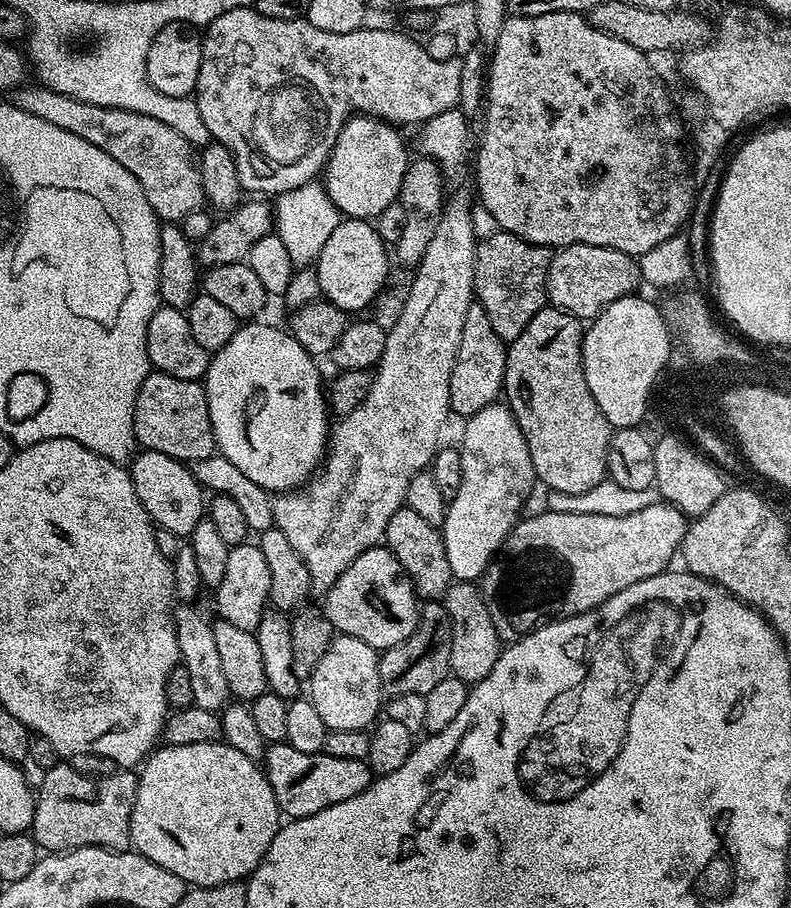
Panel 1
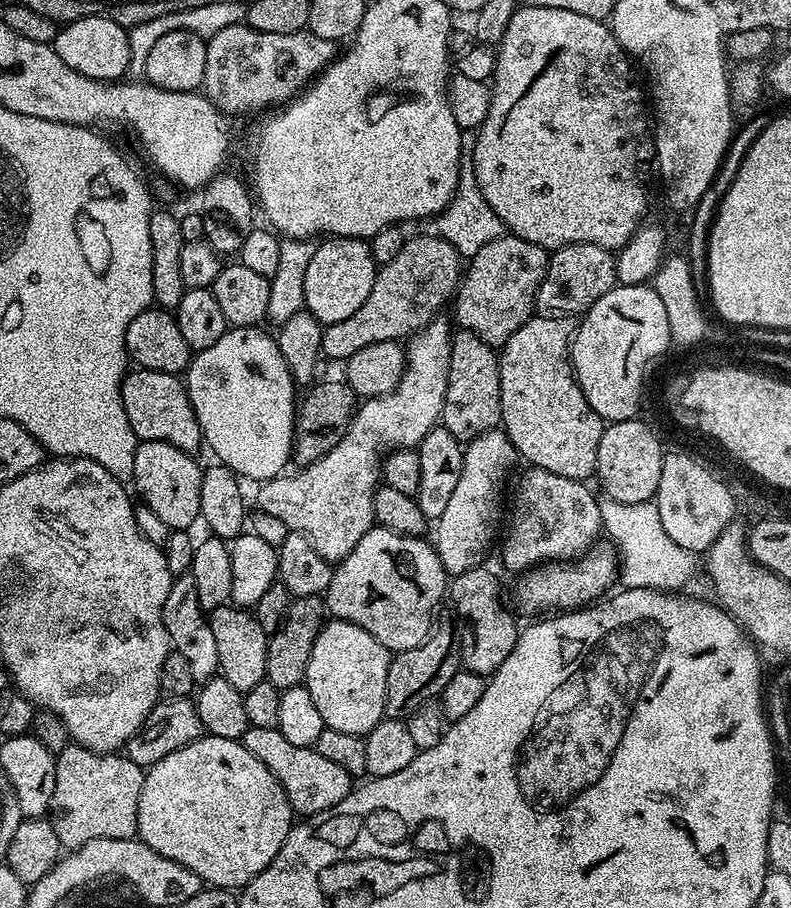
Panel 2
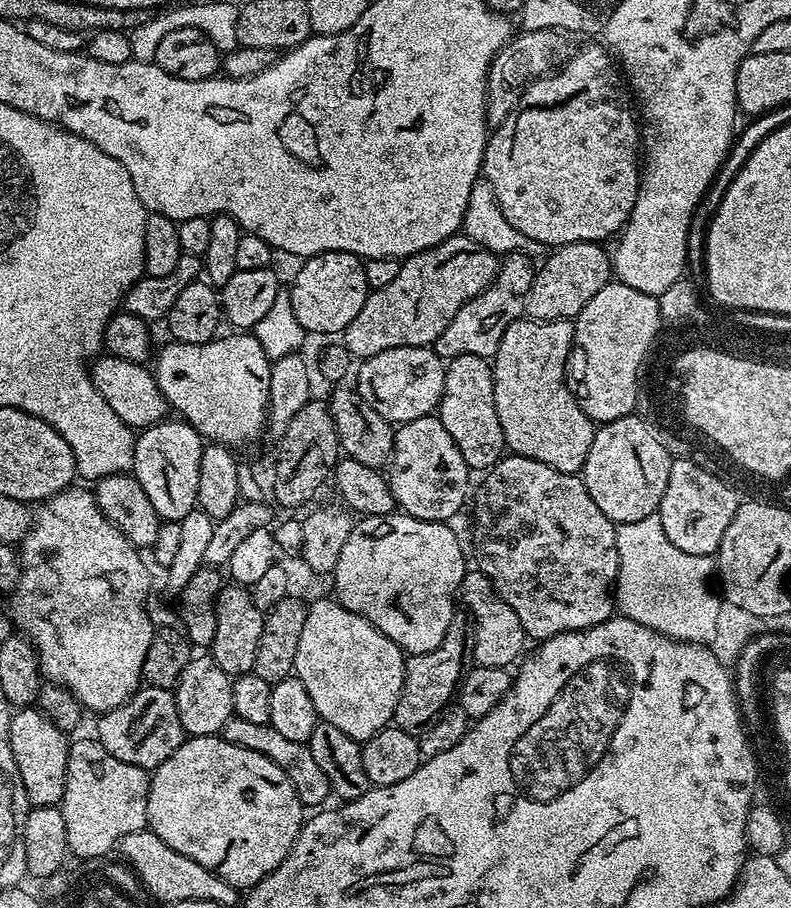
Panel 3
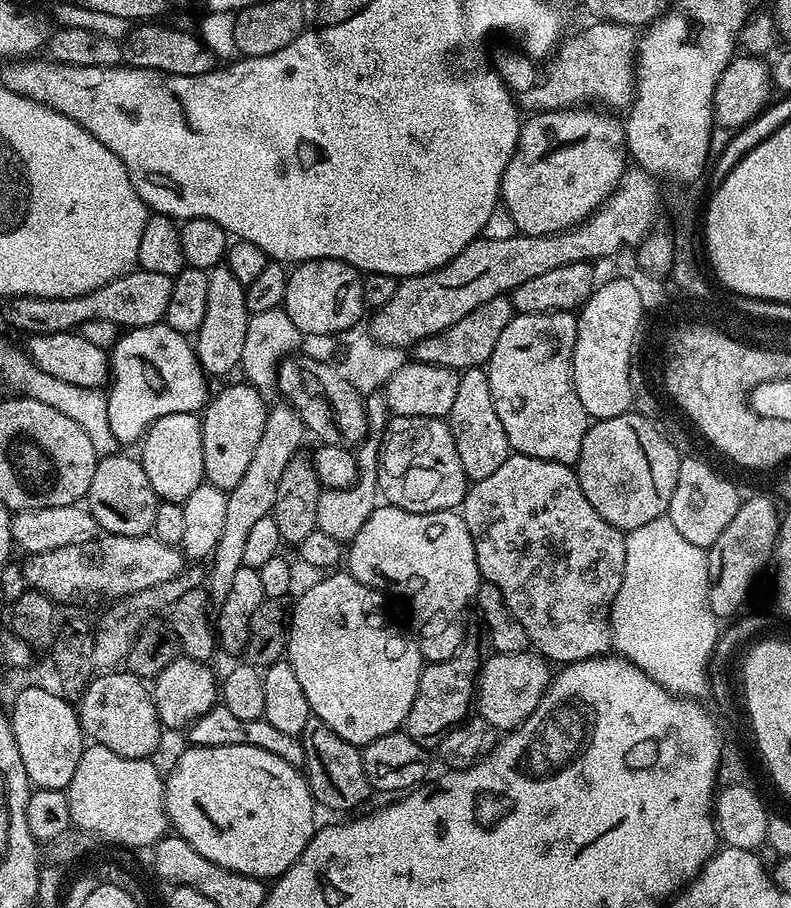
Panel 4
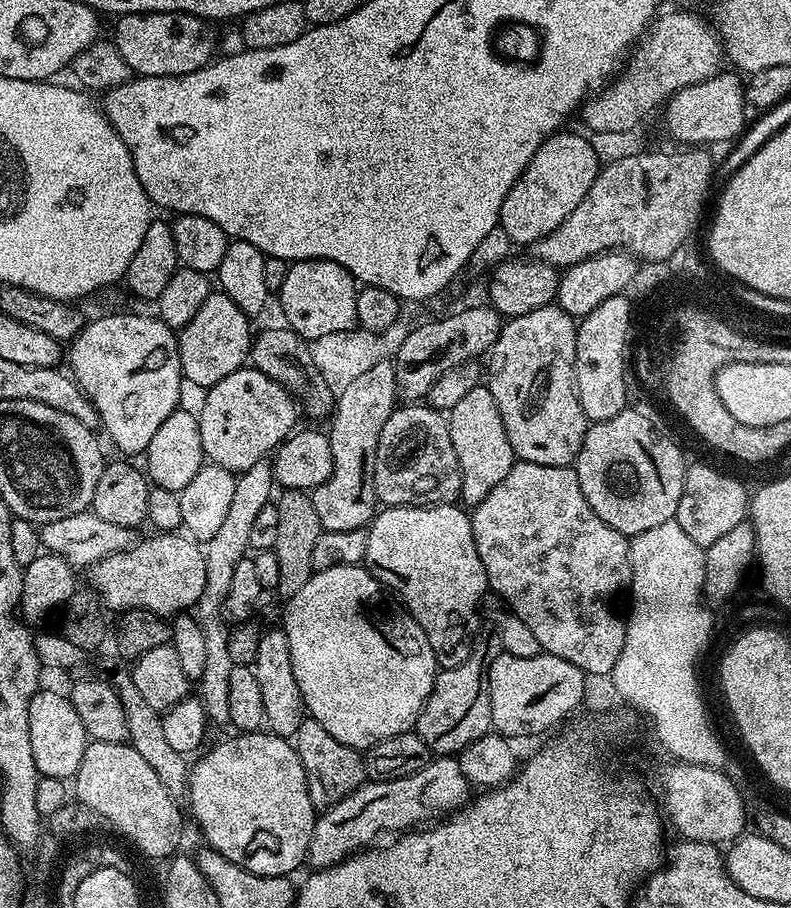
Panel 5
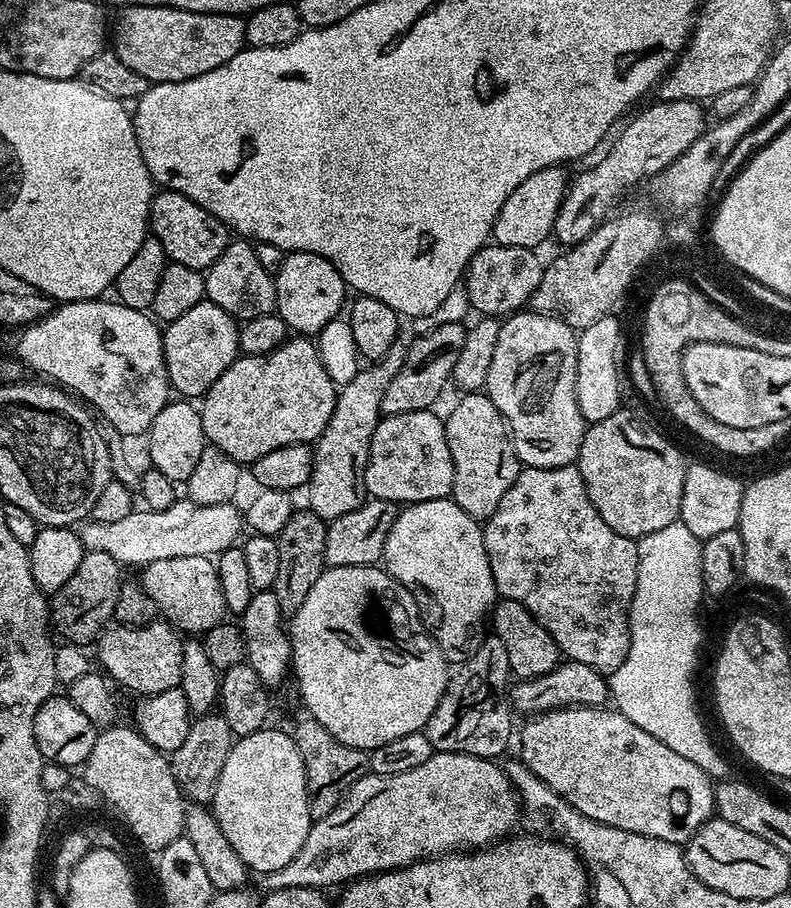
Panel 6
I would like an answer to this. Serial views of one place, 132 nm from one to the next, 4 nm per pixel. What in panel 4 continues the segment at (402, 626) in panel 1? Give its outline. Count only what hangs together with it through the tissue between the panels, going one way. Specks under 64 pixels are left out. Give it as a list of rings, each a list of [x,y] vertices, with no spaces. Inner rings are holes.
[[[377,506],[347,545],[346,568],[358,582],[381,590],[393,588],[408,599],[415,635],[427,663],[442,662],[460,649],[466,635],[464,611],[475,601],[482,577],[470,530],[459,511],[407,512]]]

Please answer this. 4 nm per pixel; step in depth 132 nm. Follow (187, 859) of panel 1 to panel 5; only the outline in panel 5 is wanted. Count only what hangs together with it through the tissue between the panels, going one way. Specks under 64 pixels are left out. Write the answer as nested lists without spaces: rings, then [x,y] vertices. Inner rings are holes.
[[[267,730],[245,732],[233,737],[233,740],[222,741],[210,752],[205,751],[199,757],[201,760],[191,765],[186,804],[192,807],[196,824],[208,839],[205,840],[207,847],[254,874],[288,876],[300,863],[305,863],[318,815],[310,802],[302,762],[285,737],[274,736]]]

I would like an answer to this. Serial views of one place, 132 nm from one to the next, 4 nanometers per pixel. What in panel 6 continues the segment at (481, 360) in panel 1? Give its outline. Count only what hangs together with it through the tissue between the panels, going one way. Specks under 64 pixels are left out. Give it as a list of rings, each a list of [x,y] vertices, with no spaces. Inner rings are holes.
[[[483,391],[469,392],[452,408],[444,420],[446,442],[450,446],[450,458],[454,458],[454,486],[451,500],[466,514],[483,522],[494,514],[498,502],[506,498],[506,490],[514,486],[522,470],[520,460],[512,445],[512,437],[504,415]]]

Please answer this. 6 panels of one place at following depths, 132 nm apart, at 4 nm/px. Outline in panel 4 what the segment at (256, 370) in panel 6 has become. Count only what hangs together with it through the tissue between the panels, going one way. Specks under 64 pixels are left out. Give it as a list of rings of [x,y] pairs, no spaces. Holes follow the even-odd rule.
[[[247,382],[239,383],[222,389],[217,396],[215,393],[209,399],[200,425],[204,479],[224,492],[238,486],[242,474],[246,474],[246,466],[250,466],[250,458],[254,458],[258,438],[262,438],[269,410],[269,405],[259,396],[256,388]]]

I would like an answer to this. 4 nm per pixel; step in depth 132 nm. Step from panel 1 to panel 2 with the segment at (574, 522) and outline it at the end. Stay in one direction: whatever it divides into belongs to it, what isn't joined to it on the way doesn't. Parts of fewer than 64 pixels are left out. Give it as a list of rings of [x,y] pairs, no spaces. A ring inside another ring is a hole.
[[[597,542],[583,556],[577,556],[574,560],[549,560],[537,564],[536,567],[519,573],[515,580],[511,603],[514,608],[516,603],[517,613],[525,612],[532,616],[528,618],[536,618],[553,610],[583,610],[599,601],[609,591],[607,588],[612,583],[617,583],[618,553],[611,543]]]

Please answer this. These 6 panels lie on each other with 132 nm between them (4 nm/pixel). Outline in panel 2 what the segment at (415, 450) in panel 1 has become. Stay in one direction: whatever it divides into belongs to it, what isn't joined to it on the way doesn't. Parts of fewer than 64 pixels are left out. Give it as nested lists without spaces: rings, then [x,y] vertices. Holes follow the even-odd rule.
[[[437,318],[430,321],[422,330],[409,336],[406,341],[404,373],[393,392],[385,396],[373,396],[365,399],[357,407],[352,420],[348,423],[346,434],[318,462],[301,467],[293,476],[281,474],[272,480],[265,480],[256,492],[256,508],[274,518],[282,518],[286,526],[294,532],[300,532],[329,562],[339,562],[362,542],[362,538],[376,524],[376,489],[382,480],[382,457],[393,450],[415,449],[430,434],[430,430],[440,424],[442,406],[446,402],[446,382],[450,374],[450,350],[454,328]]]

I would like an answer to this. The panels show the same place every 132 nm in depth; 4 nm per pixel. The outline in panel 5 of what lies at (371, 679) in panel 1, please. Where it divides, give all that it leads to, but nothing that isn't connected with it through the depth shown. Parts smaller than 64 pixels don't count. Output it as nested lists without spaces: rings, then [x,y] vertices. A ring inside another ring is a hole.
[[[343,564],[342,566],[330,566],[330,570],[313,572],[306,582],[306,586],[302,586],[302,590],[298,590],[298,594],[290,597],[287,604],[288,609],[284,612],[282,627],[290,642],[290,662],[294,666],[294,678],[298,678],[298,690],[302,694],[307,715],[311,719],[322,722],[322,726],[326,726],[326,730],[330,730],[330,734],[334,734],[334,738],[338,738],[338,742],[346,742],[346,746],[357,750],[367,750],[373,744],[377,744],[379,740],[385,740],[415,729],[418,714],[436,681],[438,665],[434,658],[434,650],[430,650],[430,642],[426,638],[422,626],[418,626],[416,619],[389,595],[384,585],[370,575],[367,567],[360,564]]]

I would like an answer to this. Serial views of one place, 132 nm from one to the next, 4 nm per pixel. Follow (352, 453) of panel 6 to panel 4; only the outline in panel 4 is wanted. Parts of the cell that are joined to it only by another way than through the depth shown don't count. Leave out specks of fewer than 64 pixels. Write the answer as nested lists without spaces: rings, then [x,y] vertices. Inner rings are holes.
[[[380,394],[369,395],[365,399],[364,409],[368,419],[368,434],[354,452],[356,457],[356,480],[348,488],[329,488],[321,491],[318,498],[316,526],[322,530],[322,534],[330,534],[330,538],[336,538],[341,542],[351,542],[358,534],[358,530],[362,530],[362,526],[366,526],[366,518],[370,518],[370,514],[378,506],[376,469],[380,459],[382,437],[385,428],[388,427],[390,413],[387,402]]]

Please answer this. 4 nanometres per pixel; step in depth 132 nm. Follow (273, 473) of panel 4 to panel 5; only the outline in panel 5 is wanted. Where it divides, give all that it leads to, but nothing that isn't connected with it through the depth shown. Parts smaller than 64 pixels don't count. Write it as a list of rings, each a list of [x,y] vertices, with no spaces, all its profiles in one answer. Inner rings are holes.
[[[267,459],[254,462],[254,466],[250,466],[250,470],[239,473],[236,476],[234,502],[230,502],[230,511],[227,512],[222,527],[214,534],[214,538],[210,538],[203,545],[204,557],[206,558],[206,584],[202,590],[202,598],[196,603],[194,609],[195,615],[202,626],[202,638],[206,638],[206,663],[198,681],[198,687],[200,687],[198,698],[203,702],[209,721],[213,725],[227,725],[230,718],[230,698],[227,693],[230,691],[230,670],[234,665],[230,658],[228,642],[230,628],[226,623],[226,613],[224,611],[226,594],[230,594],[230,581],[234,579],[234,566],[238,566],[238,562],[242,562],[249,555],[250,529],[252,529],[255,516],[261,512],[262,506],[266,506],[273,499],[274,491],[272,492],[272,488],[274,489],[272,465]]]

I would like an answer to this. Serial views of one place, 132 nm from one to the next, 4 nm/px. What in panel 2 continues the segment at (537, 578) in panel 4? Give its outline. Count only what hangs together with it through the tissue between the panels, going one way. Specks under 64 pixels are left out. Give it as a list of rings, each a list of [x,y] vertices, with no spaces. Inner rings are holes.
[[[529,467],[512,500],[512,521],[504,540],[504,564],[519,574],[549,560],[574,560],[583,556],[602,536],[600,505],[585,481],[562,478],[550,470]]]

